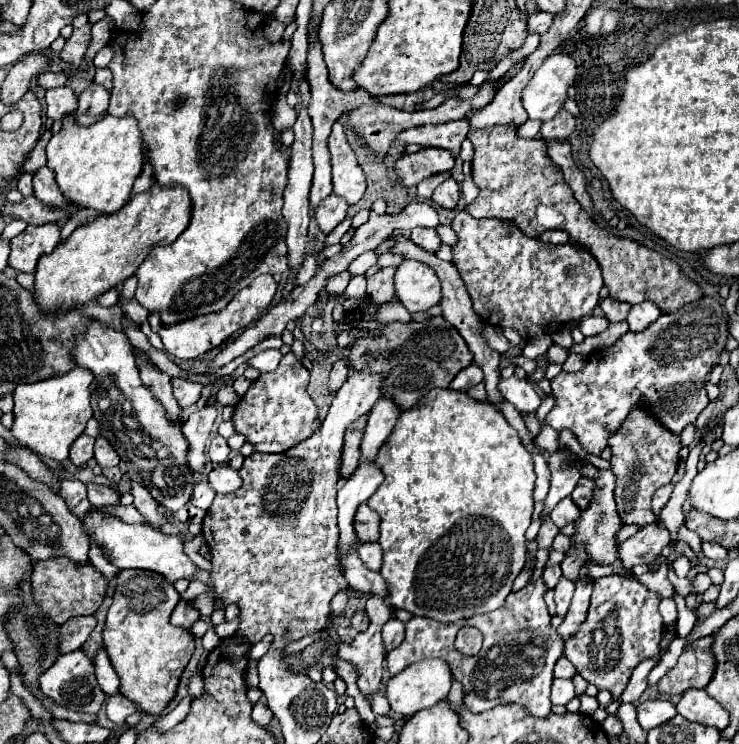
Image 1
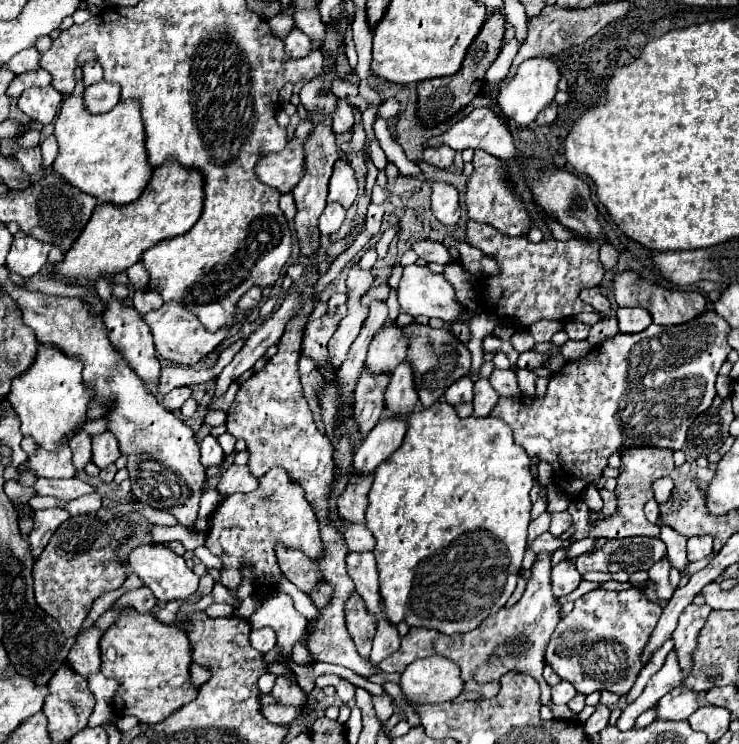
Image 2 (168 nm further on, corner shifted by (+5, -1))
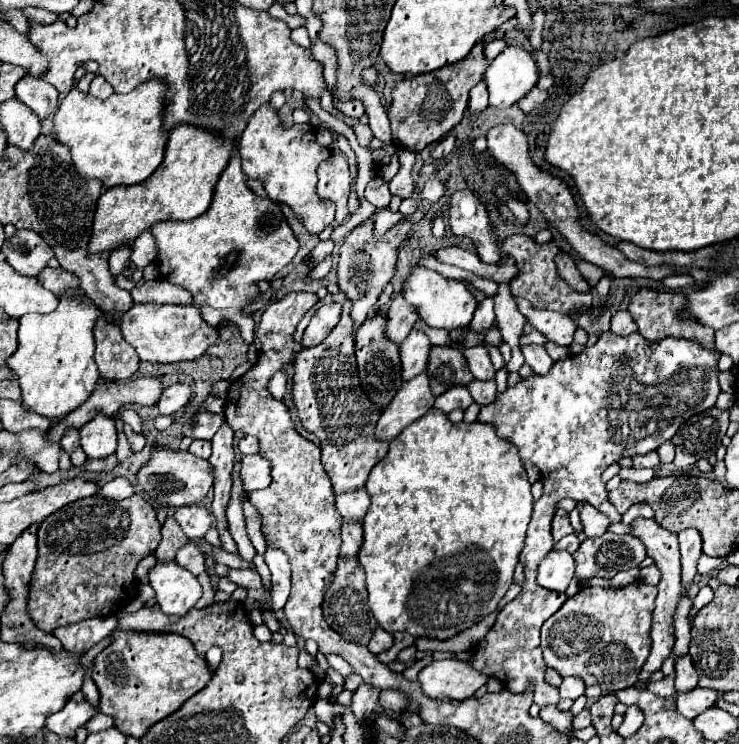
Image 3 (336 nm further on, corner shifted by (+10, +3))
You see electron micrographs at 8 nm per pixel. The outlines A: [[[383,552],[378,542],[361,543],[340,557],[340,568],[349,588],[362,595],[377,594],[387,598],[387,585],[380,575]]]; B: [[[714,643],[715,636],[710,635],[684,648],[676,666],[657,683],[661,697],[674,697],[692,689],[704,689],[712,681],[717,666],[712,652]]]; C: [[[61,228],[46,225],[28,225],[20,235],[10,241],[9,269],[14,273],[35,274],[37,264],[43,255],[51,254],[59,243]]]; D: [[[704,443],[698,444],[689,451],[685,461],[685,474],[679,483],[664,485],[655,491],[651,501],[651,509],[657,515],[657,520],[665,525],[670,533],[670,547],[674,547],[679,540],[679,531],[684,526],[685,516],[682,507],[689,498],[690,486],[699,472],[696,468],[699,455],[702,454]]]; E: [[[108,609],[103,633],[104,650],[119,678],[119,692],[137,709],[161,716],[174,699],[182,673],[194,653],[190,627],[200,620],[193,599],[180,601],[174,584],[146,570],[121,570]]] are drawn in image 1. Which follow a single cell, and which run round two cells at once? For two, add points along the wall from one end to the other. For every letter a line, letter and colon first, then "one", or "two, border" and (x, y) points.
A: two, border (357, 548), (358, 557), (369, 568), (379, 572)
B: one
C: one
D: two, border (675, 484), (667, 502), (657, 516)
E: two, border (180, 601), (174, 607), (170, 615), (170, 621), (174, 625), (184, 626), (189, 630)

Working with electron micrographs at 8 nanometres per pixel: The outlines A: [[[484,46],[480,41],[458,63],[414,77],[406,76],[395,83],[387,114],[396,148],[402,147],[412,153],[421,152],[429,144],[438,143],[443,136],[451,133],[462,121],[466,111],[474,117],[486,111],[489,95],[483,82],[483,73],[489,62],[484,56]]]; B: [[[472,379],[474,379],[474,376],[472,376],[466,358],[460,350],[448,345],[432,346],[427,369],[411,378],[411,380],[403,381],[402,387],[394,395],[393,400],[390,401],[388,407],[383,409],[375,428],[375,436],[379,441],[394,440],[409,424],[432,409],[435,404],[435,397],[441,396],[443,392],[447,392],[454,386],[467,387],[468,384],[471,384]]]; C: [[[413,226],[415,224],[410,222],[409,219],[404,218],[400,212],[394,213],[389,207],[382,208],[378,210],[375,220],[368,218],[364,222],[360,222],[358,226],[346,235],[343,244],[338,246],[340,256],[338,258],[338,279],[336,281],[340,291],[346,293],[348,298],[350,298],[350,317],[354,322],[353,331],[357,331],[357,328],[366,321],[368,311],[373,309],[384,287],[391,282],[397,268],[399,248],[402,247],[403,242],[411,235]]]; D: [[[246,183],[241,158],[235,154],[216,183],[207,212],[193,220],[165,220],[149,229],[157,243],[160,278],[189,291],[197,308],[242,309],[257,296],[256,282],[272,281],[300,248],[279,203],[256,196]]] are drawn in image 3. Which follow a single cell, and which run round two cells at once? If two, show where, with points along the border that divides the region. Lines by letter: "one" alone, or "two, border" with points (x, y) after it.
A: two, border (482, 81), (478, 82), (469, 91), (467, 110)
B: two, border (427, 369), (426, 374), (434, 397)
C: two, border (404, 218), (380, 235), (373, 233), (373, 223), (375, 220)
D: one

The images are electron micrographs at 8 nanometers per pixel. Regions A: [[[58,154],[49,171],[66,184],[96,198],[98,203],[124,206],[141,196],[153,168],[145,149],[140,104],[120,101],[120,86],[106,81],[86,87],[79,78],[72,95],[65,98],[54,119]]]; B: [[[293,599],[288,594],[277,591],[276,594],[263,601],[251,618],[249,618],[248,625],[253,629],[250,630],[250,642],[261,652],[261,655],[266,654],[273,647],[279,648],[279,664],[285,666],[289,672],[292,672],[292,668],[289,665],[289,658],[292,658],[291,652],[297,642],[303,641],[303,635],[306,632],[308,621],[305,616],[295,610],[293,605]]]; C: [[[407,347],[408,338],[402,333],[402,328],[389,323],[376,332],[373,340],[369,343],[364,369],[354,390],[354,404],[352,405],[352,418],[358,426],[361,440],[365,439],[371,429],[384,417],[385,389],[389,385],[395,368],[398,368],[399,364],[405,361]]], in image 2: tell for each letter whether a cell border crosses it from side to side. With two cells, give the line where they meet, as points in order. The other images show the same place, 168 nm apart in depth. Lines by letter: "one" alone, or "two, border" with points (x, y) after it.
A: two, border (86, 87), (82, 92), (83, 106), (91, 113), (103, 113), (120, 101)
B: two, border (253, 628), (269, 626), (275, 635), (275, 645)
C: two, border (364, 369), (373, 374), (388, 373), (390, 375)

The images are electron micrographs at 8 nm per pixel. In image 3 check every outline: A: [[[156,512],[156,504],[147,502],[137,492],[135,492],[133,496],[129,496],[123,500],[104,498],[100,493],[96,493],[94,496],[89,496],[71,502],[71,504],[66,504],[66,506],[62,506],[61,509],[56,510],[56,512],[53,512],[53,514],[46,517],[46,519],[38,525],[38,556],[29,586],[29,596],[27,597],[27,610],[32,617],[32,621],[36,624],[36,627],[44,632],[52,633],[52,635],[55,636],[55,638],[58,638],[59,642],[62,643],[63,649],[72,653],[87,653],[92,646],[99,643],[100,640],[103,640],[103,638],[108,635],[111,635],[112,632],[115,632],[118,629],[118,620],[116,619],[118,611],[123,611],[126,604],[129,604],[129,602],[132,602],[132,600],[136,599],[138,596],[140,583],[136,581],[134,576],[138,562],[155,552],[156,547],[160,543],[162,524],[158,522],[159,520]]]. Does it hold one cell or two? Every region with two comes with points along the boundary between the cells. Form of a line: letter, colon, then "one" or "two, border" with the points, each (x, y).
A: two, border (115, 616), (110, 614), (89, 617), (71, 624), (59, 625), (52, 632)

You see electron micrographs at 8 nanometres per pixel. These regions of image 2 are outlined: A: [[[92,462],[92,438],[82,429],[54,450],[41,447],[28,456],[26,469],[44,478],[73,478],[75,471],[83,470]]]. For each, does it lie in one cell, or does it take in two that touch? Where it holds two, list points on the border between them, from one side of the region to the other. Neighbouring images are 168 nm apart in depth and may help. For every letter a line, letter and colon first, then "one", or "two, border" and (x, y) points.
A: two, border (68, 441), (67, 445), (71, 452), (71, 462), (76, 469)

